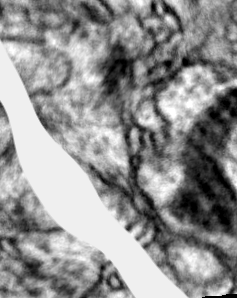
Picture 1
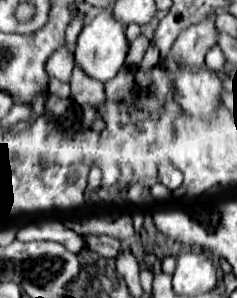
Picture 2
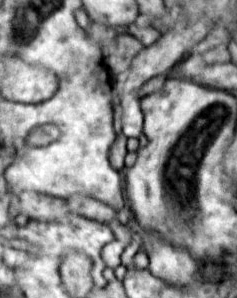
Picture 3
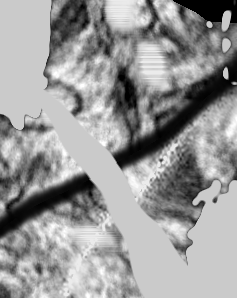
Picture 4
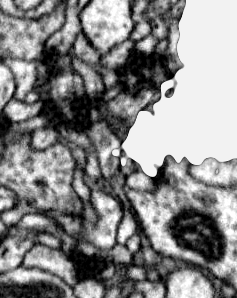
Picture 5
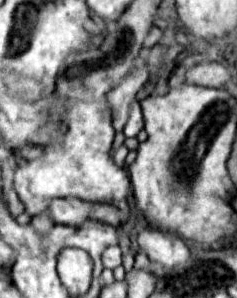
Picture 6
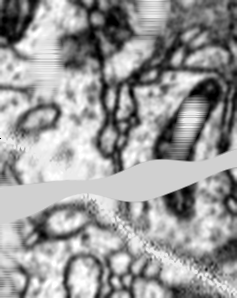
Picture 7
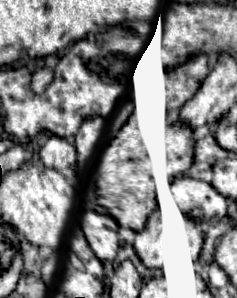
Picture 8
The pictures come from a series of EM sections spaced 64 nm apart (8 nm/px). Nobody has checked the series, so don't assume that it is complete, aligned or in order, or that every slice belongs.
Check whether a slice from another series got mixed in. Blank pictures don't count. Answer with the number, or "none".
8

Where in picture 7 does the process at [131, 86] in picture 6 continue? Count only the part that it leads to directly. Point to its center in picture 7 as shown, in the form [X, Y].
[139, 50]

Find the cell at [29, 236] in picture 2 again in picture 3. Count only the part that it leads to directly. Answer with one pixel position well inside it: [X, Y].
[13, 259]

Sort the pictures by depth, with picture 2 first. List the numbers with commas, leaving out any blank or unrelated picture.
2, 5, 1, 4, 3, 7, 6

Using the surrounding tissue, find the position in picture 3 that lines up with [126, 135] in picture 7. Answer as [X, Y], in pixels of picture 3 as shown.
[135, 153]

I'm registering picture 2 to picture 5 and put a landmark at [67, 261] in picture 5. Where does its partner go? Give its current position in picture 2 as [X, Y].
[68, 233]

